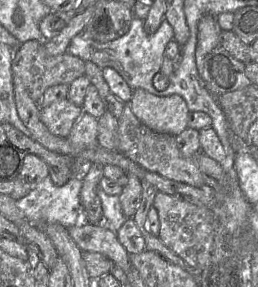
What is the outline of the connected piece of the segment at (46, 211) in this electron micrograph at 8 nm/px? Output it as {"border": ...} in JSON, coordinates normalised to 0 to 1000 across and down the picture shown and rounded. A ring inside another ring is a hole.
{"border":[[[186,613],[101,686],[66,700],[62,718],[112,777],[151,794],[186,777],[225,777],[256,798],[349,780],[314,714],[318,641],[318,620],[279,620],[244,648],[221,648]]]}

